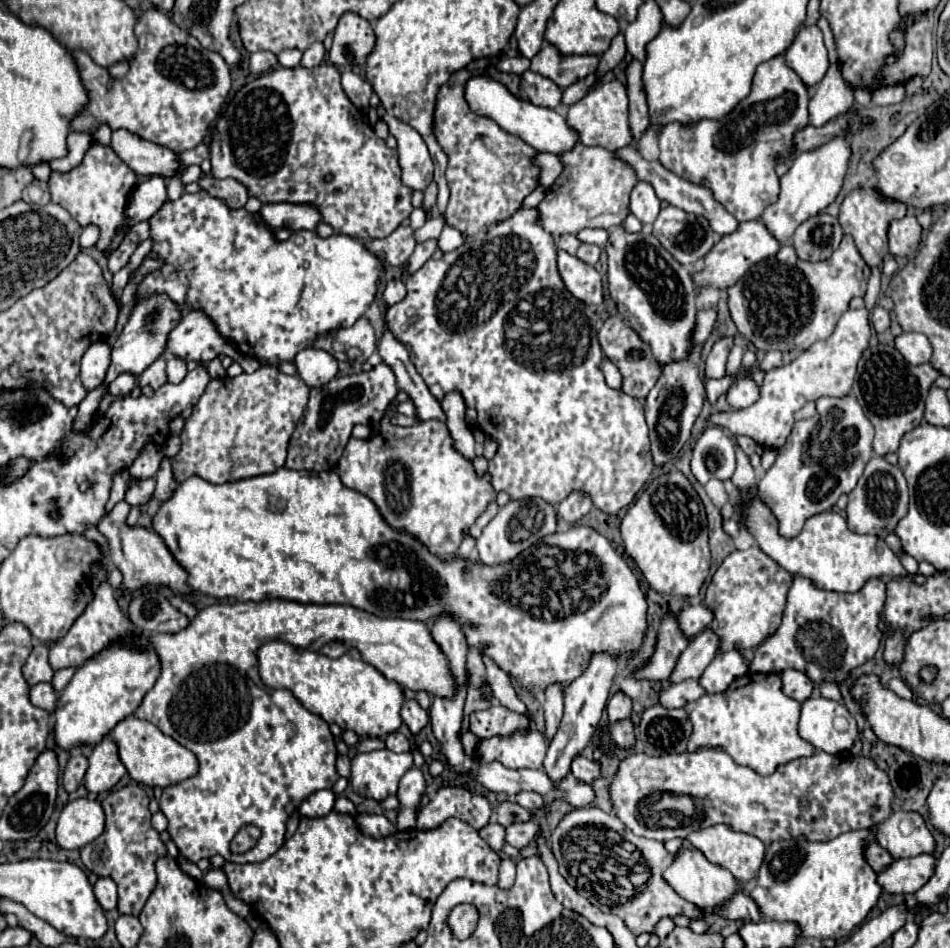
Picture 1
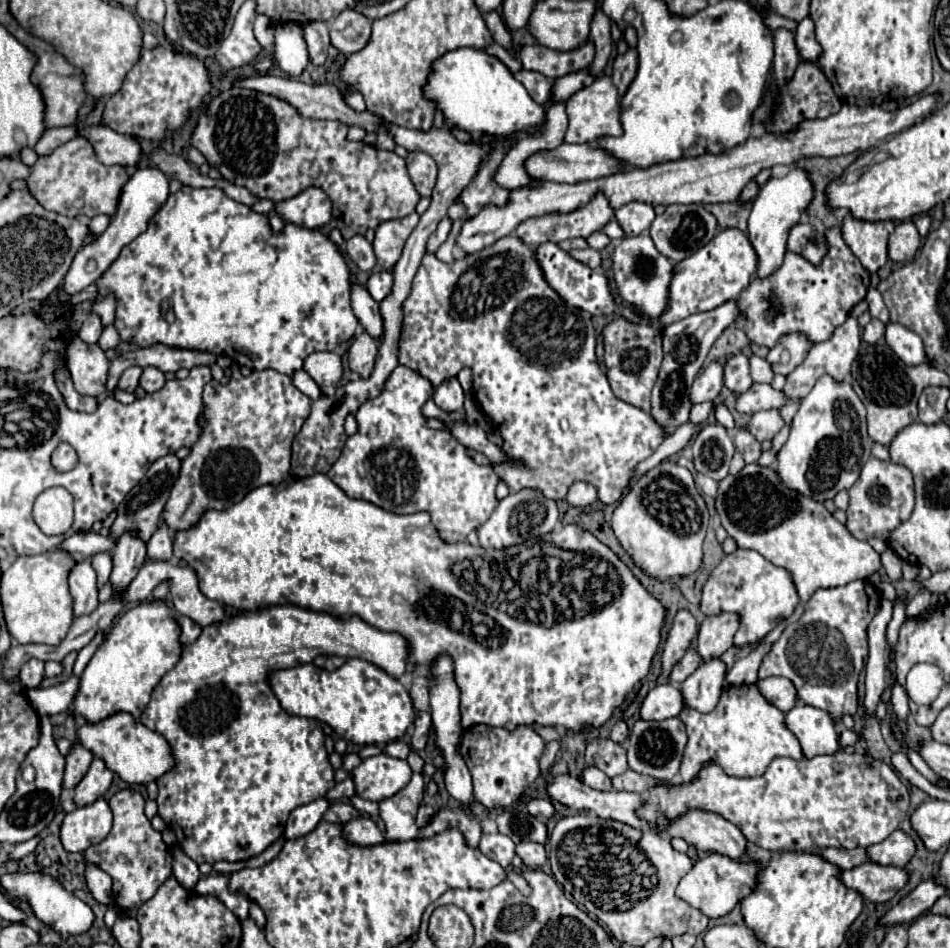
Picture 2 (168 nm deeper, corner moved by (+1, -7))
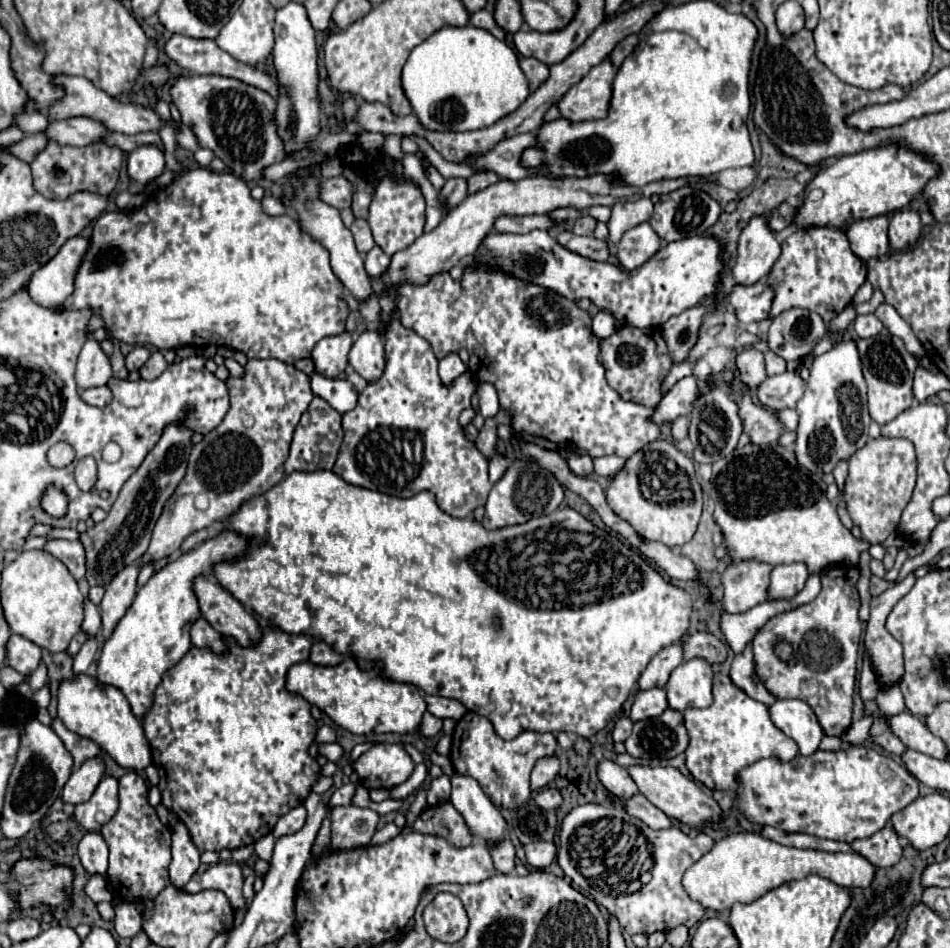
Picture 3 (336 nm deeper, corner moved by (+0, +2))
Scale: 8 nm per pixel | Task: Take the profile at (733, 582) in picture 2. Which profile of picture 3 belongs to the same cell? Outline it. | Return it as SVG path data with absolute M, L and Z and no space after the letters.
M804 563L776 565L770 575L768 599L790 599L794 597L808 579L808 567Z

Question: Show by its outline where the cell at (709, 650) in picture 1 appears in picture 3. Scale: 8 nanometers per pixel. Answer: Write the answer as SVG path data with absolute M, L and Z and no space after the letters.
M742 561L726 565L722 571L724 599L722 609L728 613L742 613L762 603L768 597L768 573L772 565L758 561Z

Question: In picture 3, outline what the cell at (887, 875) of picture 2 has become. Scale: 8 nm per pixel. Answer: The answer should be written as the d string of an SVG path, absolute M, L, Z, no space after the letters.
M736 833L714 843L712 851L684 873L682 883L690 899L698 901L704 909L724 911L734 903L752 903L770 889L794 879L802 879L810 873L826 877L842 887L868 887L874 877L874 867L854 851L828 853L816 849L796 849L768 841L758 833Z

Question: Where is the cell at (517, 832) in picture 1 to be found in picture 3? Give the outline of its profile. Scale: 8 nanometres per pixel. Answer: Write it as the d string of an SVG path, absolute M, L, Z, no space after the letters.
M534 841L530 845L524 845L526 859L536 869L546 869L556 859L556 845L546 841Z

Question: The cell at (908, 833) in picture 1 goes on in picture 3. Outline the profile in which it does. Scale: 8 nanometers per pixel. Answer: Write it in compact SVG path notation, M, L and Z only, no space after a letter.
M886 825L880 829L880 833L874 833L872 837L852 841L852 849L862 857L866 857L874 867L892 867L902 857L902 845L898 841L896 831Z

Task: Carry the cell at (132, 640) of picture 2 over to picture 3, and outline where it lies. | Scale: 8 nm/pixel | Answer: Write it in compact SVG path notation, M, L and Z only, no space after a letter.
M224 529L218 535L194 547L192 551L180 553L176 559L168 561L168 565L164 565L158 573L150 577L150 581L142 589L138 589L134 603L116 625L112 637L104 643L102 657L96 667L96 677L100 683L108 683L120 689L126 695L132 713L138 719L144 719L144 715L150 711L154 703L154 691L162 675L172 665L176 665L192 647L190 627L192 621L196 621L196 617L202 615L194 593L194 579L212 573L216 563L244 557L246 547L246 537L230 529Z

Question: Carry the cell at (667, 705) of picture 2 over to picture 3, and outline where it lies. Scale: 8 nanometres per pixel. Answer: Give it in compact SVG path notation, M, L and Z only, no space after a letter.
M662 687L638 691L634 705L630 709L630 719L632 721L652 719L652 717L658 717L660 713L664 713L666 707L668 707L668 701L666 701L666 691Z

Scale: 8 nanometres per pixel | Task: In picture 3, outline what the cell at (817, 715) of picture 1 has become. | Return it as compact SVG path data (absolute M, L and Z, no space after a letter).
M796 699L774 701L768 707L768 711L772 723L784 735L796 741L800 755L812 755L818 751L824 733L806 701L796 701Z

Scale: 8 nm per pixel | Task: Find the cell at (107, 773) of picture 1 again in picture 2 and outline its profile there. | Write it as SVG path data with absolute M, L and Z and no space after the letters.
M93 758L89 772L75 788L75 798L73 798L75 804L87 806L87 804L93 804L95 800L99 800L109 790L113 776L115 774L105 766L105 762L101 758Z

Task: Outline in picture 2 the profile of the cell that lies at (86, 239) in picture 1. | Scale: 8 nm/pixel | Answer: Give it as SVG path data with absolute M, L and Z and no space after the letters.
M95 216L89 222L89 234L93 234L93 236L103 234L103 230L109 226L109 222L111 222L111 216Z

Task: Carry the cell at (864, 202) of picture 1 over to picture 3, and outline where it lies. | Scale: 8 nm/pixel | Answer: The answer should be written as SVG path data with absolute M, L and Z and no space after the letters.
M872 217L856 221L848 227L846 237L850 241L850 249L862 259L868 261L878 255L886 255L890 251L888 245L888 217Z

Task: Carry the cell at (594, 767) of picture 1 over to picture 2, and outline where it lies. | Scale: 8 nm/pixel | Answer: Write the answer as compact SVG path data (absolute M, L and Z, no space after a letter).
M589 766L589 768L583 770L581 782L595 788L595 790L613 790L611 788L611 778L605 772L601 772L599 768L595 768L595 766Z

